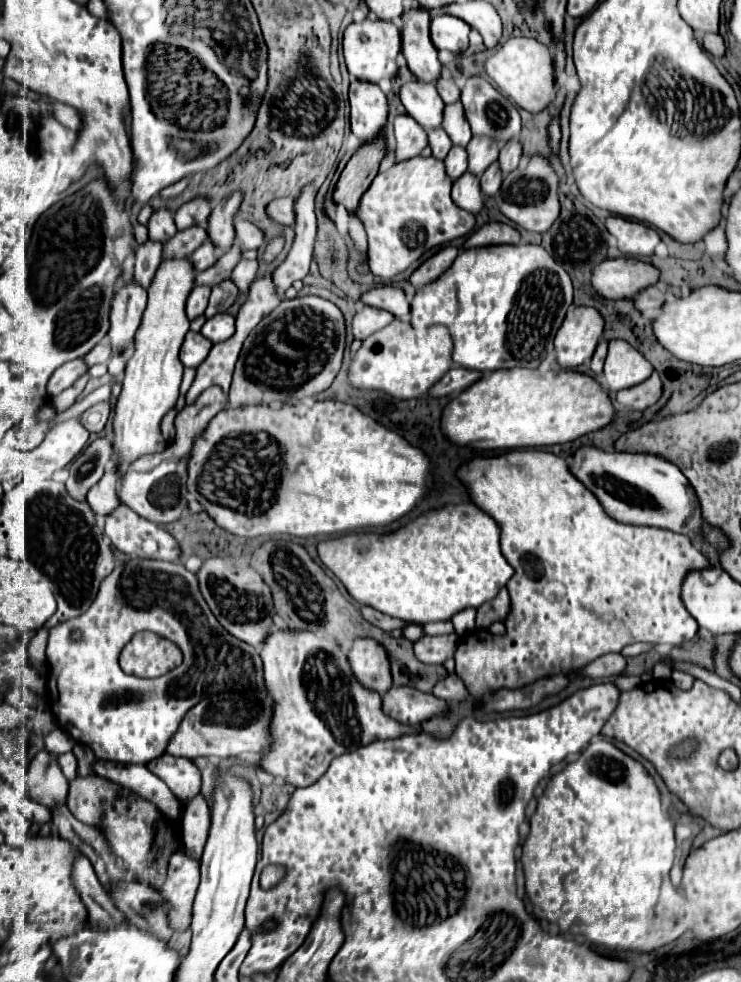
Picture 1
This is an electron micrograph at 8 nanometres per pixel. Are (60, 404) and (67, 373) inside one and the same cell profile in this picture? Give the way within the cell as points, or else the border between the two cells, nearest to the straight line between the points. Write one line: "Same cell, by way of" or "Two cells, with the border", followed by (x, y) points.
Two cells, with the border (49, 399), (56, 397), (57, 395), (60, 395), (69, 387), (72, 387), (75, 384), (75, 381), (81, 375), (87, 373)

